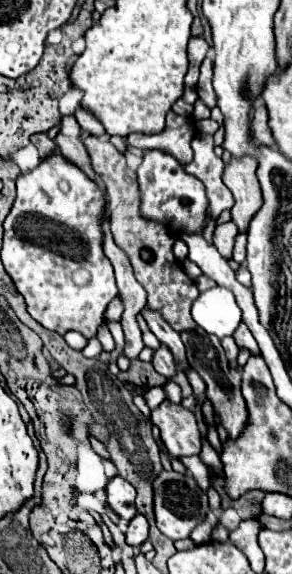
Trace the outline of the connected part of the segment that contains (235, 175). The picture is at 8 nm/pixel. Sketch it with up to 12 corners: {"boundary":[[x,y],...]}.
{"boundary":[[232,158],[224,184],[234,194],[232,222],[248,230],[260,210],[254,158]]}

